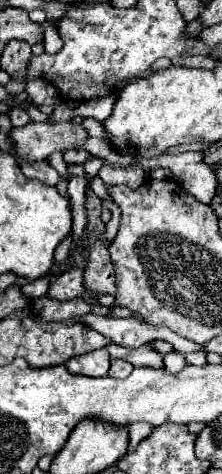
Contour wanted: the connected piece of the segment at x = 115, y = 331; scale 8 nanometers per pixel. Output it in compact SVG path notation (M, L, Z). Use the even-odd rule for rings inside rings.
M82 315L78 319L82 325L88 325L90 329L102 333L116 345L124 347L140 347L144 343L150 343L156 339L169 342L173 348L182 354L204 350L203 345L183 338L164 326L153 326L144 321L138 321L136 317L128 319L112 319L112 317L96 317L96 315Z

